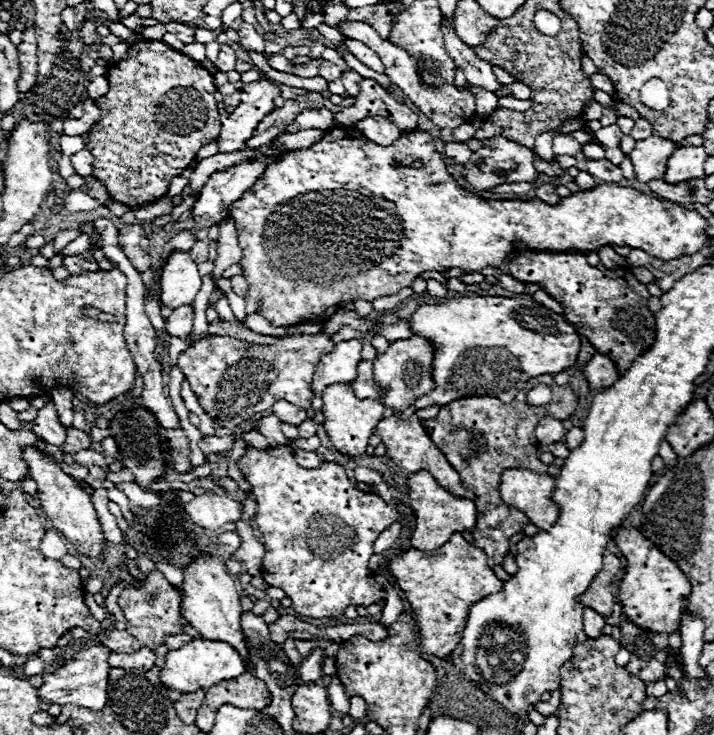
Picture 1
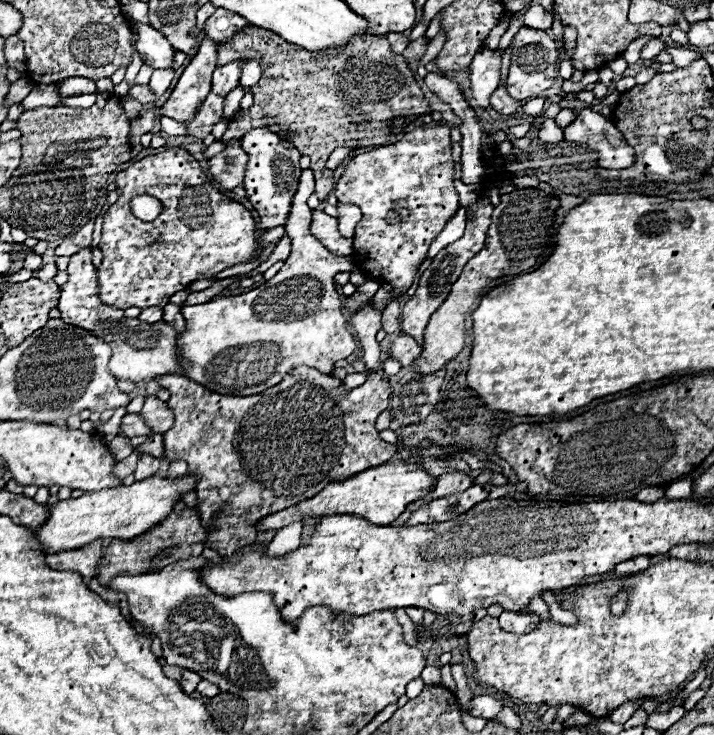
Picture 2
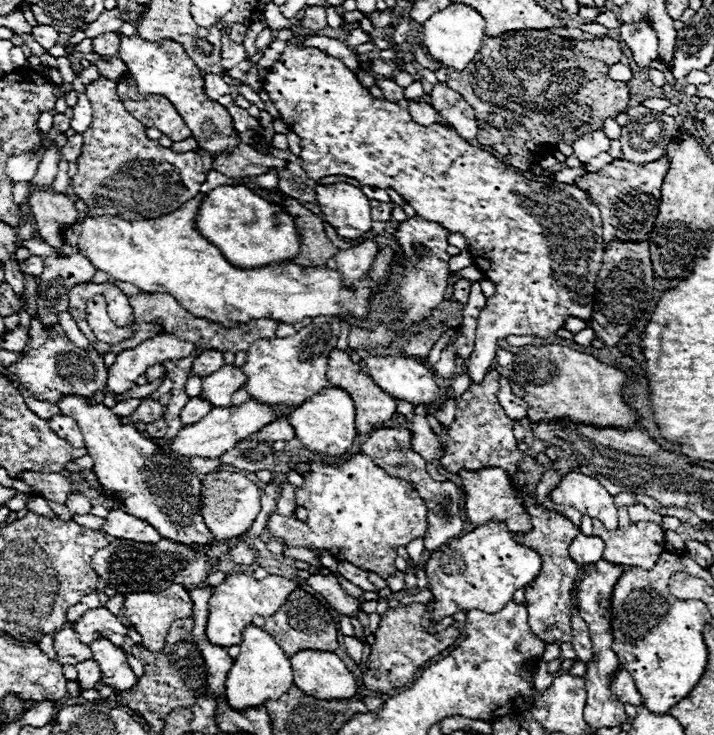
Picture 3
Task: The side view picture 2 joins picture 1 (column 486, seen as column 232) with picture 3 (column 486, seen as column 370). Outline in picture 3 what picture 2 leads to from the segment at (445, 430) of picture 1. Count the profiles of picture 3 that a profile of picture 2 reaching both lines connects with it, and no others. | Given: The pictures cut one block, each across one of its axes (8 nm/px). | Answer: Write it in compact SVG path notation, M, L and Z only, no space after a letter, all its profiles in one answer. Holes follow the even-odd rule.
M490 368L482 382L472 384L460 398L456 398L456 418L448 434L444 436L444 456L440 458L440 466L444 466L446 472L458 472L466 468L504 468L518 484L516 468L524 456L518 450L518 442L512 434L512 420L506 416L504 408L498 402L498 378L500 374Z

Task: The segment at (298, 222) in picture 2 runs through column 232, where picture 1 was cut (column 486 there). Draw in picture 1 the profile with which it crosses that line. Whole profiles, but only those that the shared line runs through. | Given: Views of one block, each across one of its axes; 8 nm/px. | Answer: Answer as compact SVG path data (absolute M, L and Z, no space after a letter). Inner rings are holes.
M518 294L518 298L506 298L506 296L456 296L448 298L442 304L424 304L416 308L410 316L412 332L426 338L434 346L434 390L432 394L426 394L424 398L416 400L416 408L426 406L444 406L460 398L470 396L494 396L502 402L512 402L522 390L524 384L532 376L540 374L558 374L566 368L572 368L578 350L580 350L580 338L570 322L562 314L556 314L542 304L534 302L528 294Z

